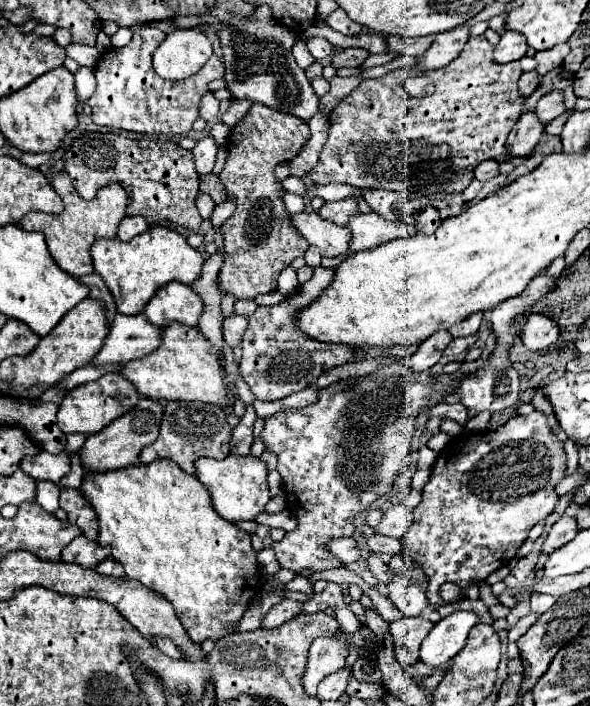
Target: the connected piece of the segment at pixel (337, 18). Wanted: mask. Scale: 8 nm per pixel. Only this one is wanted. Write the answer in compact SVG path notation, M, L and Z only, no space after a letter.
M341 9L333 11L333 13L325 19L325 23L327 23L331 29L335 29L335 31L339 31L339 33L343 33L343 35L359 35L359 33L363 31L363 27L361 27L359 23L353 23Z

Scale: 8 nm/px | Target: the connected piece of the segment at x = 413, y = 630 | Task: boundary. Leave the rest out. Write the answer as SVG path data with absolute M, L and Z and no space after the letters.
M403 617L395 623L391 623L389 627L391 627L393 641L395 641L395 655L397 655L399 665L409 675L409 679L413 679L415 685L421 687L423 675L417 673L415 663L419 661L419 645L433 629L433 623L423 617L417 617L417 619Z

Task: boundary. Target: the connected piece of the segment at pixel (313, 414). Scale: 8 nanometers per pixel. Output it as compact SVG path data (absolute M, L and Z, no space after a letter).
M389 359L377 371L351 381L339 381L319 391L319 399L303 409L281 409L265 419L261 433L265 451L277 455L277 471L283 477L287 504L297 519L297 529L289 531L283 541L273 543L279 563L293 571L325 571L343 567L343 563L327 551L327 543L337 537L351 537L355 533L355 517L373 501L387 495L395 477L411 463L413 437L417 431L417 417L427 409L435 375L431 371L415 373L409 359Z

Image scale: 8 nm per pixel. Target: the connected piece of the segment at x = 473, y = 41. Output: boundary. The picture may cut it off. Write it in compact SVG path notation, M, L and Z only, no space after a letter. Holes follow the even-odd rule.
M471 37L469 43L465 45L465 49L461 51L461 55L449 65L449 67L443 67L443 69L437 69L437 71L419 71L419 69L395 69L383 77L377 77L377 79L363 79L359 83L359 87L355 87L329 115L329 137L327 137L327 143L321 151L321 163L317 165L317 171L313 171L313 175L309 175L309 179L317 185L327 185L327 183L347 183L347 185L353 185L353 187L361 187L361 189L387 189L387 191L409 191L411 187L415 187L417 193L433 199L435 195L431 193L463 193L465 187L473 181L473 171L475 167L481 163L481 161L487 161L487 159L497 159L501 155L507 153L507 135L509 131L513 129L513 125L517 123L517 119L521 117L523 113L523 97L519 95L517 91L517 81L521 77L523 69L519 63L507 63L507 65L499 65L495 63L493 59L493 45L485 39L485 37ZM415 75L427 75L433 79L435 83L435 93L429 95L429 97L423 97L423 99L417 99L413 95L409 95L409 91L405 89L405 79L409 77L415 77Z

